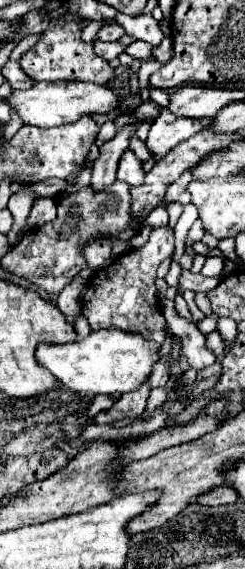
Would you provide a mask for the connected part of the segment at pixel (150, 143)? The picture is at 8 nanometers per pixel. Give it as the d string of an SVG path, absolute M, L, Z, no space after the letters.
M150 87L149 91L151 99L163 108L163 113L159 117L155 117L155 121L151 125L151 131L149 131L149 139L147 139L147 147L157 157L165 157L175 145L179 145L181 141L187 141L189 137L193 137L195 133L199 133L201 129L205 129L207 125L211 125L213 119L189 121L189 119L173 117L169 113L168 105L169 95L175 89L157 89Z

